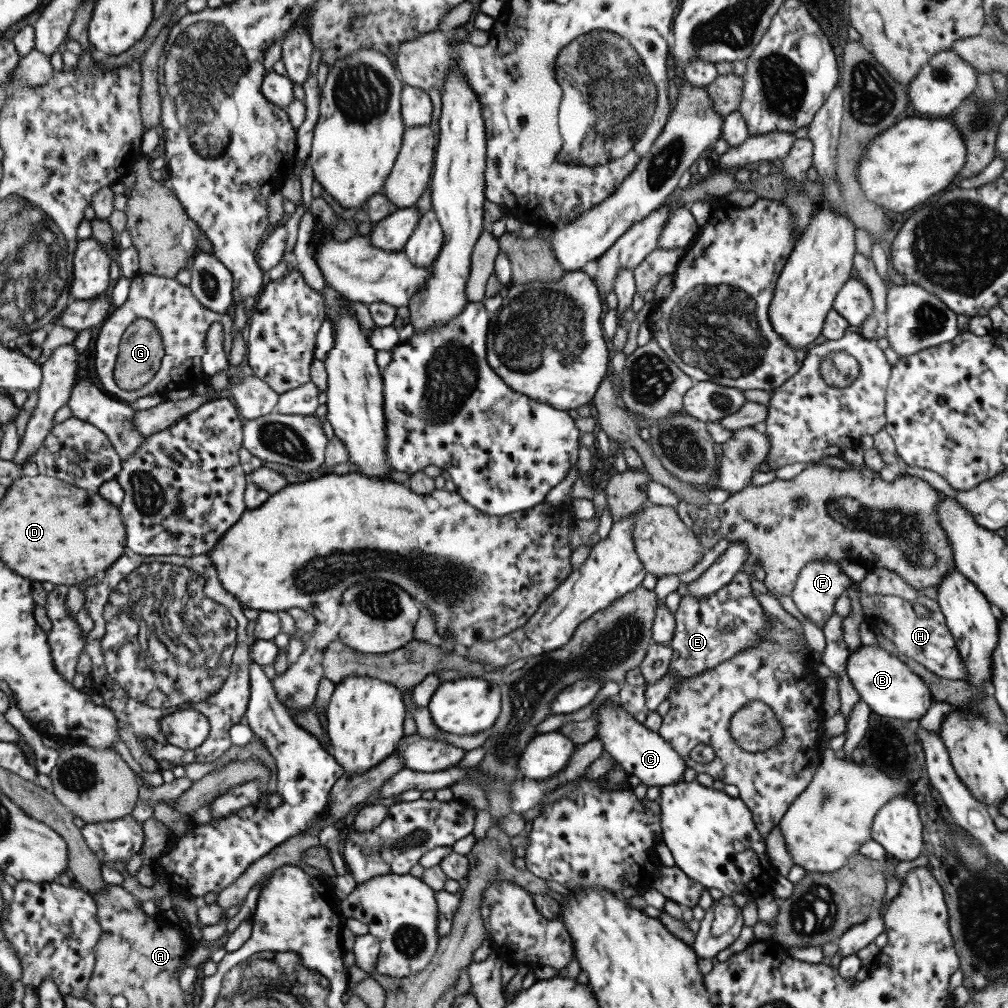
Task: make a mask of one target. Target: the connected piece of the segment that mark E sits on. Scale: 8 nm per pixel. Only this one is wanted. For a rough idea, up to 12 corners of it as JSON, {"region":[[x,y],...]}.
{"region":[[744,570],[682,596],[669,672],[684,679],[768,637]]}

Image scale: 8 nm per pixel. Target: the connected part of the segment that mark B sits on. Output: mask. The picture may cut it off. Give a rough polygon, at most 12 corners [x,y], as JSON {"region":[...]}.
{"region":[[882,647],[846,664],[871,712],[920,720],[934,704],[924,680]]}

